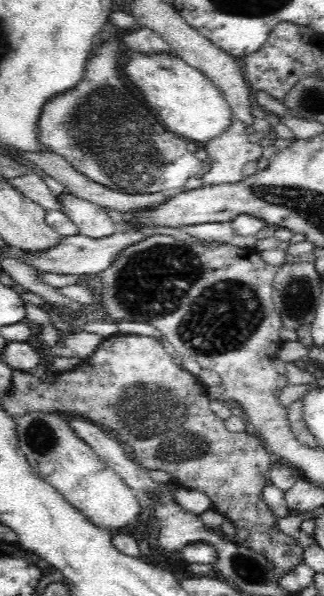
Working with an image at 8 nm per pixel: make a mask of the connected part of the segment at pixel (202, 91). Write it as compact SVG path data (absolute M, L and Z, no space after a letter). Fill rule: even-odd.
M129 51L123 73L127 81L141 91L147 105L157 111L165 129L185 140L208 142L225 131L234 119L229 104L215 84L175 54Z

